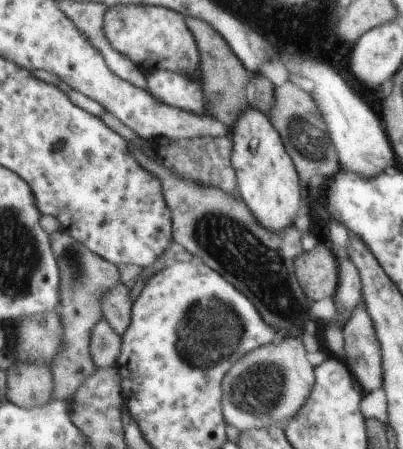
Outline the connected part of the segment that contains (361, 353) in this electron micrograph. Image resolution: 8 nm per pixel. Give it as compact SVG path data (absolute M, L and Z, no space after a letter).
M362 302L342 332L345 342L344 350L347 350L347 362L355 378L358 379L363 394L371 394L381 389L379 346L373 336L371 320L367 318L367 311Z

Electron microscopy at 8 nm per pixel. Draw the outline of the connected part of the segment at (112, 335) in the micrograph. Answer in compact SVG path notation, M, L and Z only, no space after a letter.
M103 320L92 333L90 349L97 367L115 366L122 353L122 336Z

